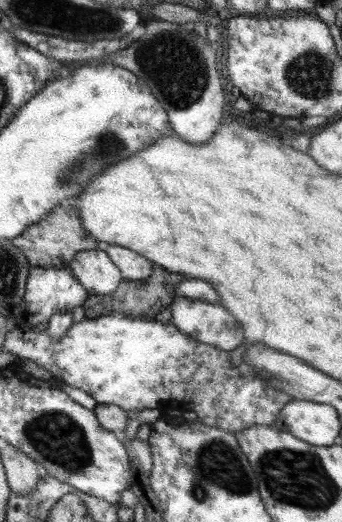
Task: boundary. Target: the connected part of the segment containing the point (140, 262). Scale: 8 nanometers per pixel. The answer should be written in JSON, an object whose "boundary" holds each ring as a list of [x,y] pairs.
{"boundary":[[[102,244],[100,246],[122,272],[124,279],[142,280],[152,273],[152,263],[135,251],[118,245]]]}

